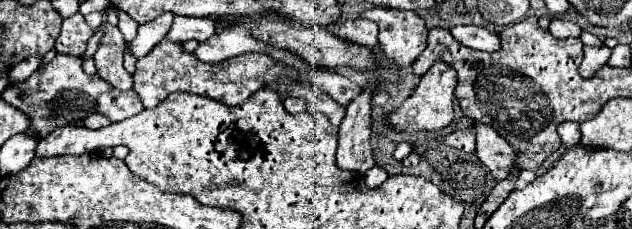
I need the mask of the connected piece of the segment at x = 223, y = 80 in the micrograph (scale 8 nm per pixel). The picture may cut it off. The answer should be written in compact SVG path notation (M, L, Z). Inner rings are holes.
M161 40L147 56L137 60L137 72L133 76L133 90L139 94L145 108L155 108L161 100L165 100L173 92L201 94L201 96L219 100L227 106L235 106L235 104L245 102L253 92L265 88L265 84L277 80L279 76L285 76L287 72L289 72L287 66L277 64L267 54L245 52L217 66L217 64L207 64L193 58L193 54L183 52L181 44L177 42Z

